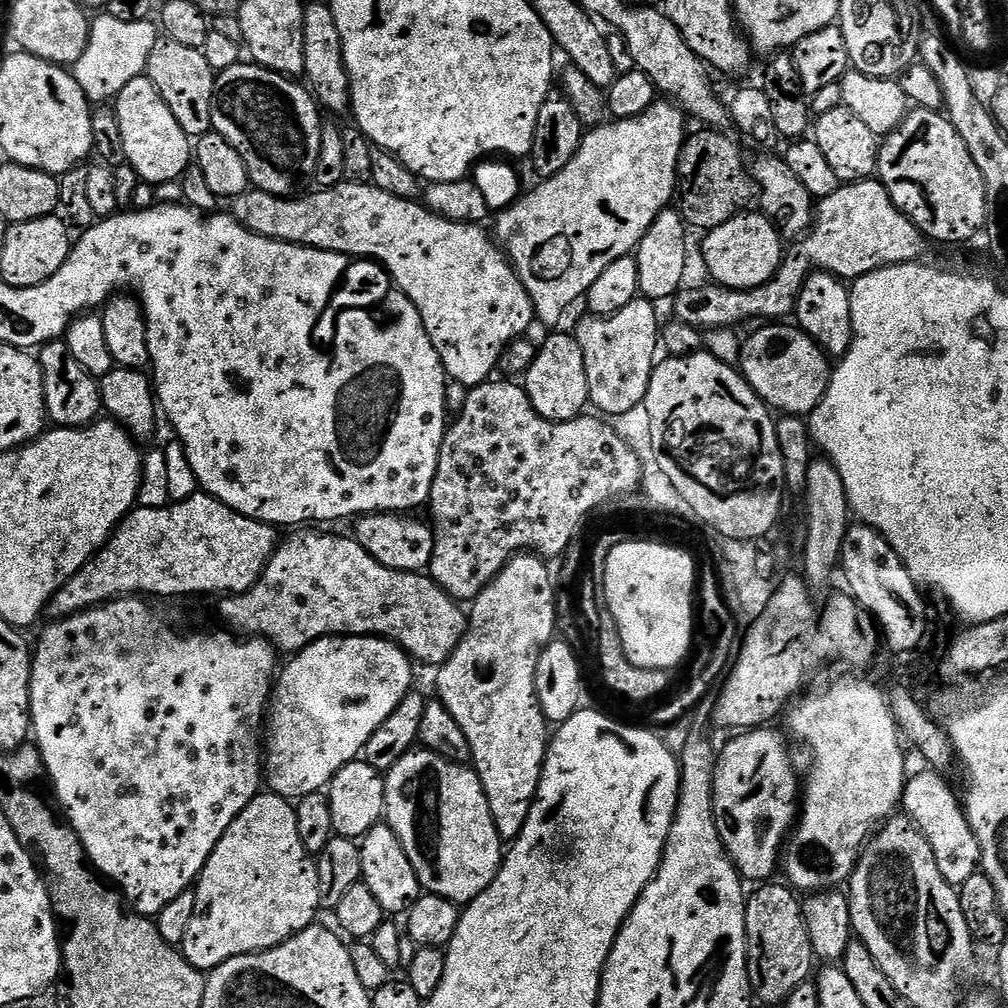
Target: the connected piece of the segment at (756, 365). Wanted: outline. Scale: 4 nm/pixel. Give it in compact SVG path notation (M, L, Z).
M772 322L760 326L764 328L743 341L742 375L765 404L781 408L781 413L804 418L820 405L828 389L830 360L799 326L789 324Z

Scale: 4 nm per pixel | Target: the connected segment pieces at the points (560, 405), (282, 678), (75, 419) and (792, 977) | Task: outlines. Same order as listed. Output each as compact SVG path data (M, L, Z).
M575 335L552 336L532 360L528 373L522 379L524 393L530 398L534 410L542 418L561 424L573 420L589 407L586 362Z
M333 634L331 636L322 636L312 644L307 644L303 650L295 653L288 665L283 665L278 679L274 684L274 691L270 701L270 711L266 716L266 784L271 791L277 796L285 798L299 798L306 794L314 794L321 790L327 789L332 783L332 777L342 766L346 766L352 760L357 759L363 753L366 742L370 739L370 734L394 714L396 707L407 698L409 692L413 691L412 684L412 667L413 661L407 652L398 644L392 643L391 640L383 639L375 634Z
M63 339L52 340L39 349L38 359L44 383L44 410L47 419L58 428L84 428L101 419L100 380L90 375L70 354Z
M764 882L756 893L747 897L744 913L746 914L746 942L748 943L748 977L753 997L764 1004L783 1005L784 999L794 990L794 986L802 986L813 975L814 957L810 938L806 934L804 909L799 895L787 883Z

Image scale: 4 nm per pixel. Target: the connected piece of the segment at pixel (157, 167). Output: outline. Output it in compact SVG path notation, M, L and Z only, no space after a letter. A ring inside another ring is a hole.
M147 75L134 78L134 82L130 82L130 86L126 86L117 94L114 107L118 126L122 130L123 159L140 175L141 181L149 186L179 181L189 164L193 163L194 144L182 130L182 126L178 126L174 114L170 114L170 106L166 106L166 102L162 102L162 94L158 94L158 90L154 90L154 82L150 82Z

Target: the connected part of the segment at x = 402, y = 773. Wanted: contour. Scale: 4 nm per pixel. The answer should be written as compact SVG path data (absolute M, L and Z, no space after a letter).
M427 750L407 752L384 776L384 820L402 842L402 850L406 850L406 858L410 858L410 866L414 866L414 874L427 895L467 906L500 872L502 841L475 767L455 764Z

